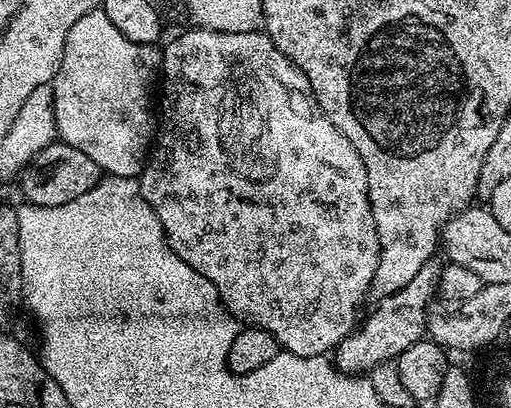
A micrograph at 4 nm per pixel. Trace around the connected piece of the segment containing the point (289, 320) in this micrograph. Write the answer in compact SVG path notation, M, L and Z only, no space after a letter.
M190 27L187 33L168 41L165 42L166 49L161 50L162 117L160 113L156 136L137 183L148 207L152 207L156 219L160 219L170 250L180 255L188 267L200 271L204 279L214 284L231 317L247 326L268 331L276 338L279 346L292 355L321 357L329 354L355 328L358 308L370 293L372 275L376 275L376 263L380 255L380 239L376 235L376 223L372 219L372 207L368 199L368 179L364 163L360 163L360 155L356 155L356 147L352 147L352 143L344 139L332 119L324 115L306 76L291 63L284 51L276 47L276 43L272 43L265 32L225 33Z

